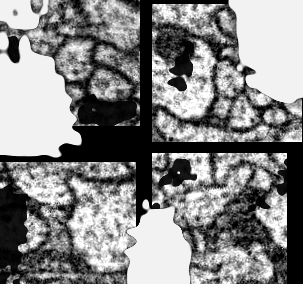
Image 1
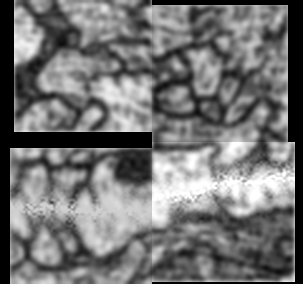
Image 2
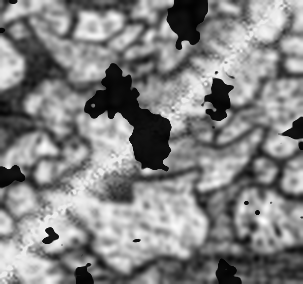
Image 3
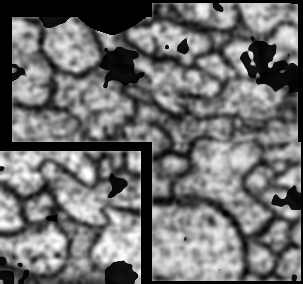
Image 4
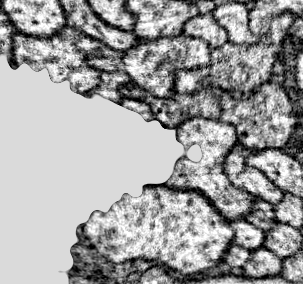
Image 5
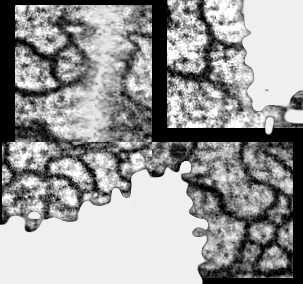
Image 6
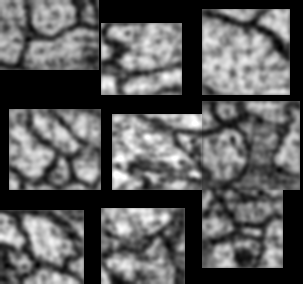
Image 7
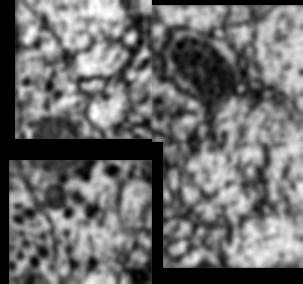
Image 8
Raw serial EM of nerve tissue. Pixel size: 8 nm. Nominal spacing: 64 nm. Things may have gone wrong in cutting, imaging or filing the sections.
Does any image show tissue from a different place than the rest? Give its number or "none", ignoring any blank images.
8

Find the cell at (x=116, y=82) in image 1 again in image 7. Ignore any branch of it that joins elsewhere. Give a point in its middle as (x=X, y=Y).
(x=217, y=223)

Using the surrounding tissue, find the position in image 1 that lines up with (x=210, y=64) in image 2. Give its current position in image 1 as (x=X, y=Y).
(x=73, y=57)

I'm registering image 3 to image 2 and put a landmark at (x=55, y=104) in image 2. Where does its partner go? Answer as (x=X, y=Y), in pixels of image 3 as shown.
(x=42, y=134)

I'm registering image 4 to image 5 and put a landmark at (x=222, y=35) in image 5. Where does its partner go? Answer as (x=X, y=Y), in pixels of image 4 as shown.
(x=236, y=75)

